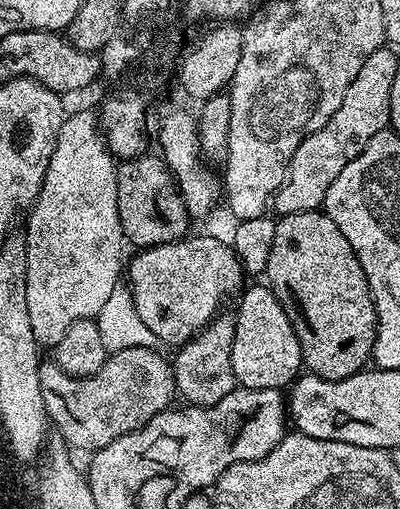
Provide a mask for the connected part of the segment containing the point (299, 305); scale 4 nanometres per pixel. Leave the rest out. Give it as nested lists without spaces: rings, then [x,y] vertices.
[[[322,210],[293,213],[282,216],[276,222],[265,279],[277,301],[285,309],[285,317],[289,317],[293,333],[297,333],[297,341],[303,354],[303,367],[310,374],[329,381],[341,381],[345,377],[353,377],[353,373],[368,366],[375,344],[375,326],[379,324],[375,302],[371,296],[369,281],[361,269],[361,261],[357,261],[353,253],[353,245],[345,241],[345,233],[341,233],[341,229],[333,225],[327,214]]]

